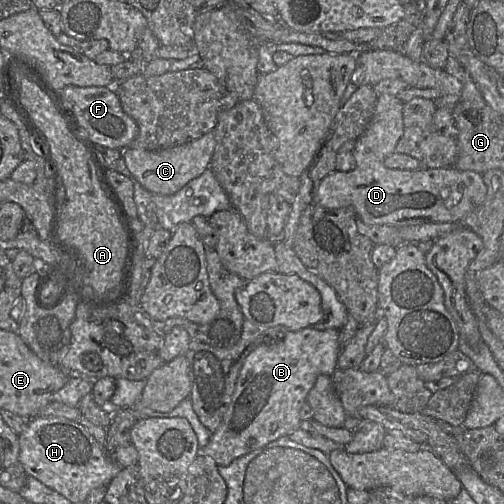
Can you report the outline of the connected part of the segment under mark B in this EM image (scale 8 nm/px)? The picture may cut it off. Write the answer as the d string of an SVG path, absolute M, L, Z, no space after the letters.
M307 327L299 331L288 331L280 340L258 345L245 359L238 375L232 400L218 428L211 434L209 443L200 450L214 459L218 466L228 466L233 460L269 442L288 436L301 425L300 410L307 402L307 396L320 375L332 376L342 347L339 330L317 330Z

